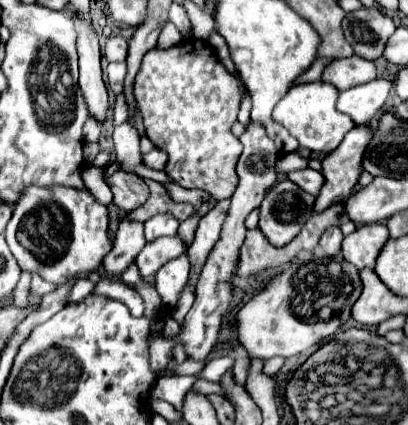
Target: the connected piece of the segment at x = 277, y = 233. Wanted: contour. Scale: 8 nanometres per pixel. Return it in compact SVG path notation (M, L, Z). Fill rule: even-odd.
M289 179L279 181L261 203L259 229L271 245L287 245L313 213L315 197L299 189Z

